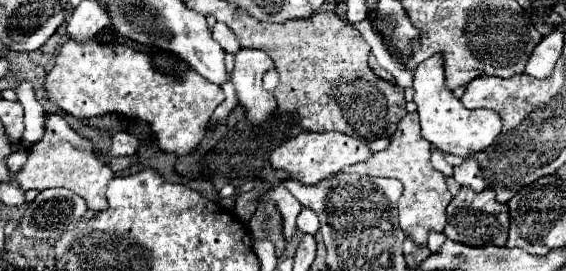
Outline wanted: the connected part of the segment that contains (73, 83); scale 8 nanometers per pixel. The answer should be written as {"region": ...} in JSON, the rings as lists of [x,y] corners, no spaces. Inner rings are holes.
{"region":[[[68,39],[56,57],[54,67],[44,83],[48,99],[56,101],[66,113],[76,117],[94,117],[104,113],[122,113],[150,123],[160,149],[186,155],[194,151],[204,137],[212,107],[224,101],[218,85],[206,81],[196,71],[188,71],[182,79],[160,75],[152,69],[146,53],[134,51],[122,43],[100,45],[96,39],[78,43]]]}

